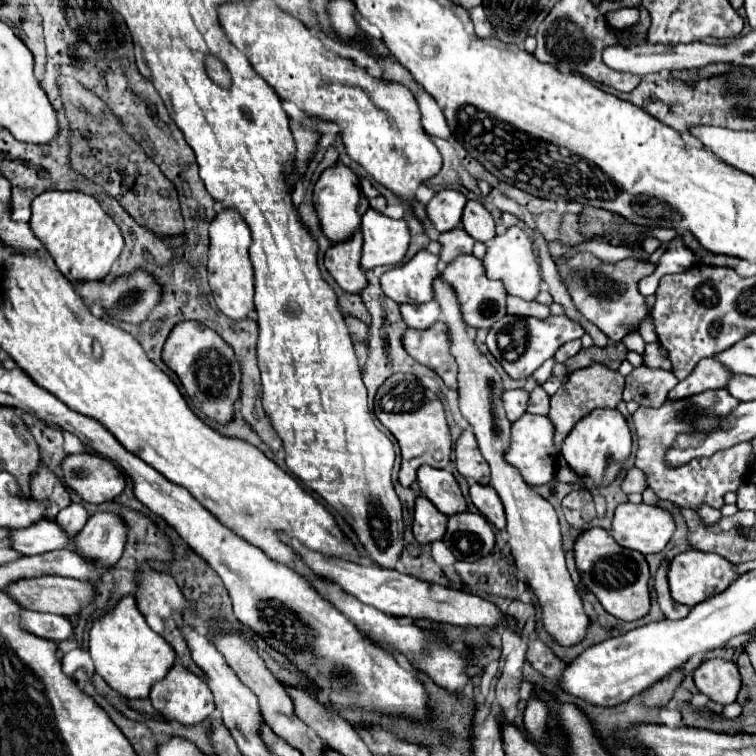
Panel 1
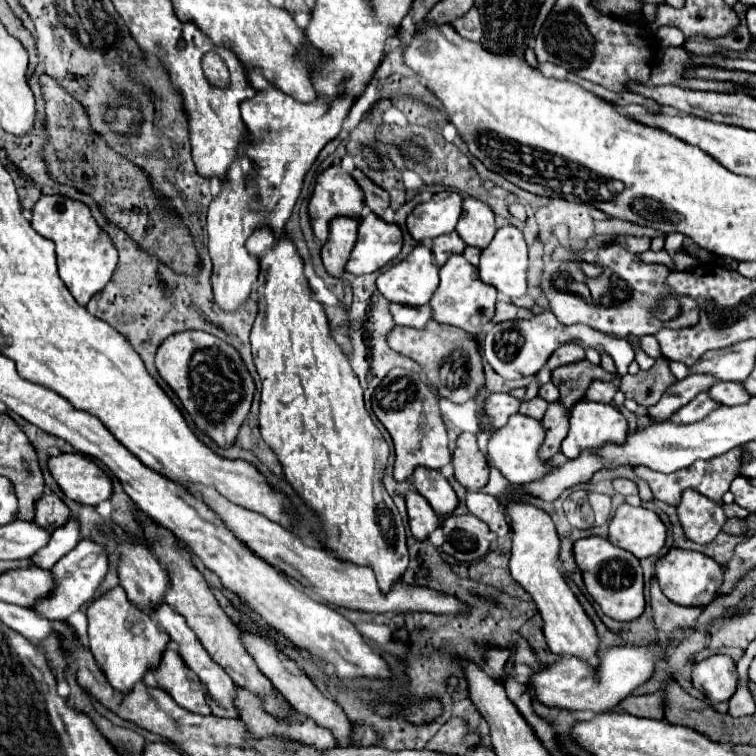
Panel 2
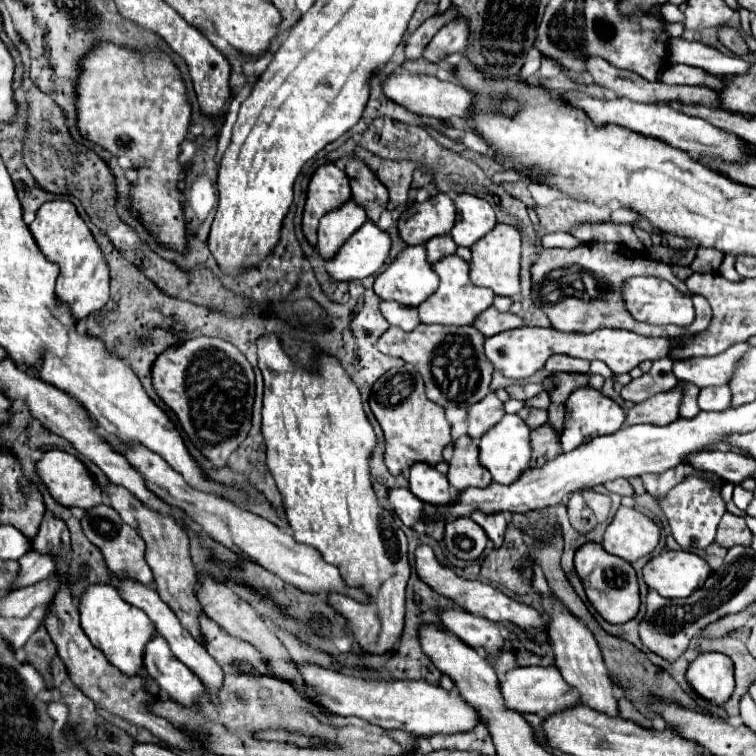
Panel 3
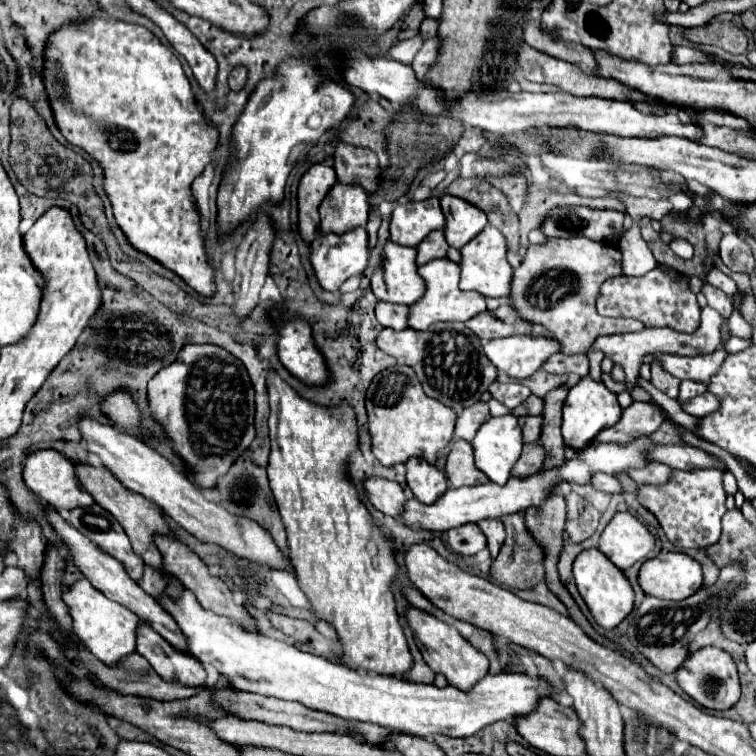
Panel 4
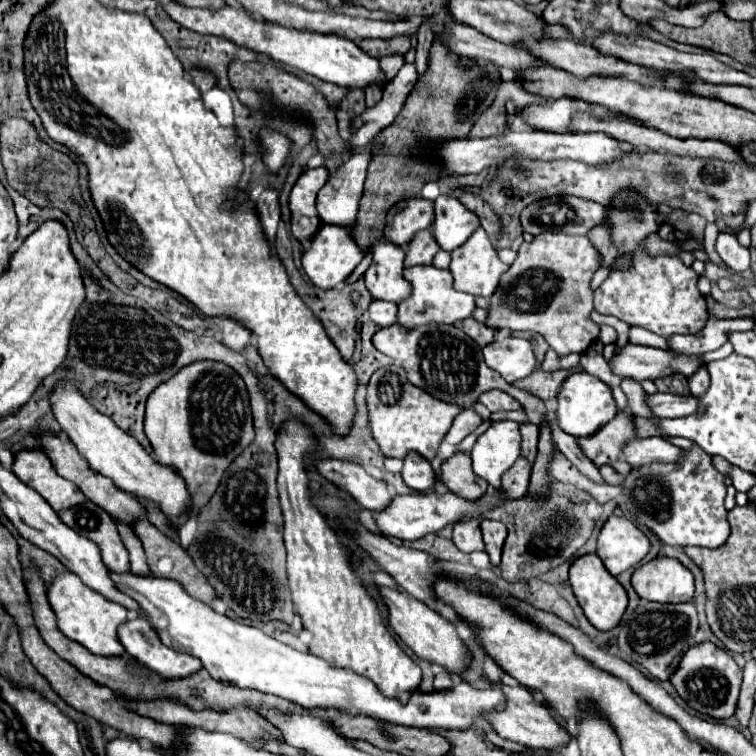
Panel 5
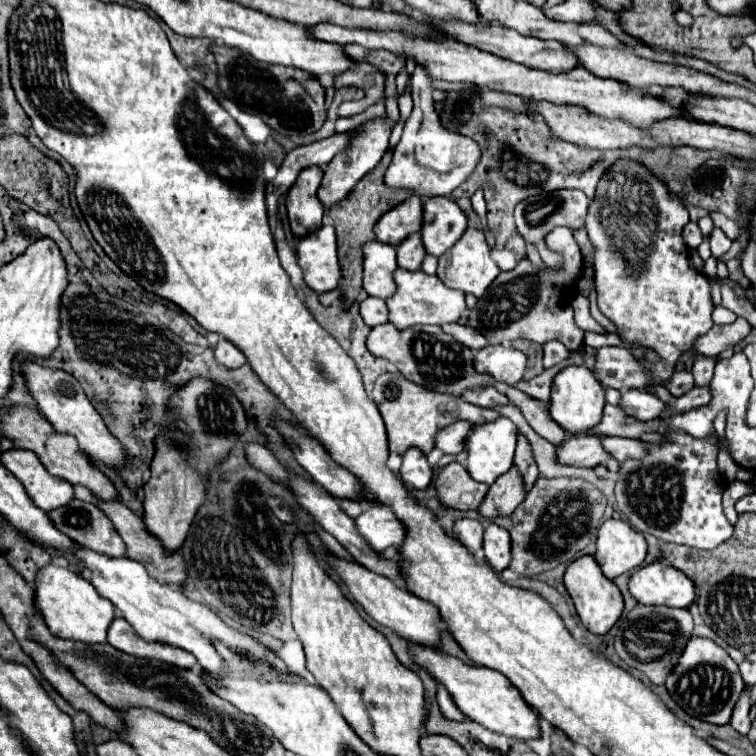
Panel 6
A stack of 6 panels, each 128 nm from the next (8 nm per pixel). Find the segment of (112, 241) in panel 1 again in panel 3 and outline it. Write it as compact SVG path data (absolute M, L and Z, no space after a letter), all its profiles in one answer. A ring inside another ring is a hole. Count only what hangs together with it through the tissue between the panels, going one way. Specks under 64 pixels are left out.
M68 200L44 202L36 212L34 222L30 224L30 232L36 238L36 244L40 246L44 256L52 262L58 262L60 266L56 296L70 304L78 320L100 310L108 302L110 270L98 242L94 240L86 222L80 218L74 204Z

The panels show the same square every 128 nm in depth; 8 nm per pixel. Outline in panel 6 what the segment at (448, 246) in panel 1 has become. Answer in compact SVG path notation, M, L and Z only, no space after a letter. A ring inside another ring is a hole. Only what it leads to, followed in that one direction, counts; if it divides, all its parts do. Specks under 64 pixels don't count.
M420 232L410 234L396 250L398 250L398 266L406 270L418 270L426 258L426 250L422 244Z

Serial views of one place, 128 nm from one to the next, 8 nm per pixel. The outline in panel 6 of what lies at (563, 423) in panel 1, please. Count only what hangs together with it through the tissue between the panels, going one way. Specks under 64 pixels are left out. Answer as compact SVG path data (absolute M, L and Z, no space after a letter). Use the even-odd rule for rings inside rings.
M512 466L504 476L500 476L500 480L496 480L496 484L490 486L478 512L486 518L508 516L516 510L516 506L524 500L524 496L526 488L522 474L516 472L516 466Z

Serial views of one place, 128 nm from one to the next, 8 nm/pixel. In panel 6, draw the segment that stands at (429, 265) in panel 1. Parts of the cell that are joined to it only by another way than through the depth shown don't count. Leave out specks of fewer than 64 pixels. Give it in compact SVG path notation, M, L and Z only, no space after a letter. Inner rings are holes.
M384 242L364 244L364 290L368 296L390 298L396 292L394 270L396 264L396 248Z

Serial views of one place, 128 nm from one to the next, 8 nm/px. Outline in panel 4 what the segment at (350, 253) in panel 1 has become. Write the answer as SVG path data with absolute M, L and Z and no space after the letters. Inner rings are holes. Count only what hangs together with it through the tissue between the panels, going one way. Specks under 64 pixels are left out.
M336 184L332 188L332 192L322 200L320 204L320 218L322 218L322 234L344 234L348 230L354 230L358 226L366 226L368 222L368 212L370 212L370 204L368 204L368 196L360 186L344 186L344 184Z

